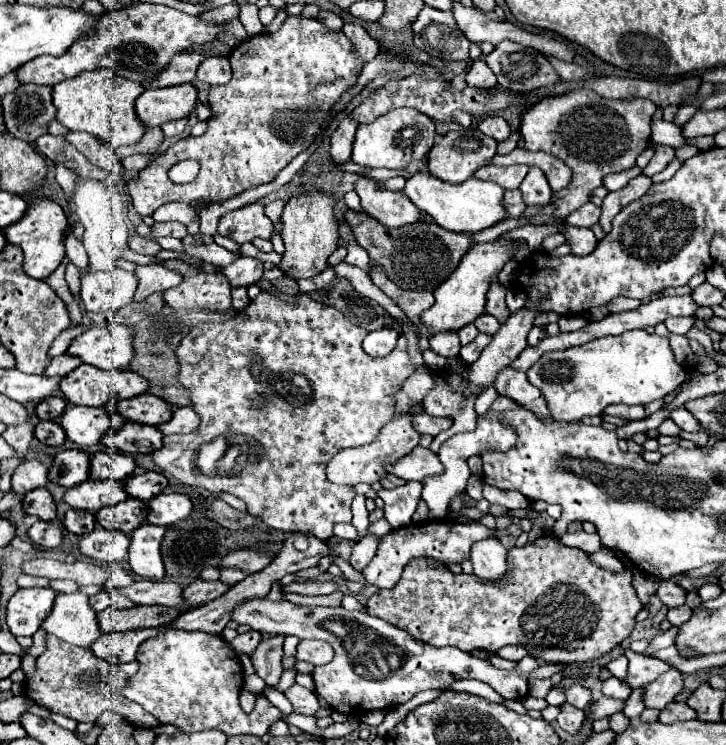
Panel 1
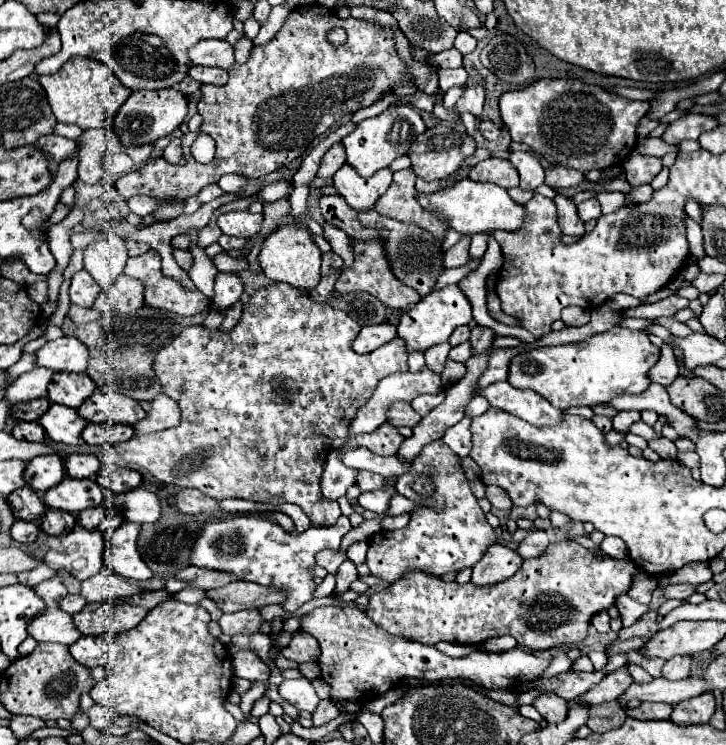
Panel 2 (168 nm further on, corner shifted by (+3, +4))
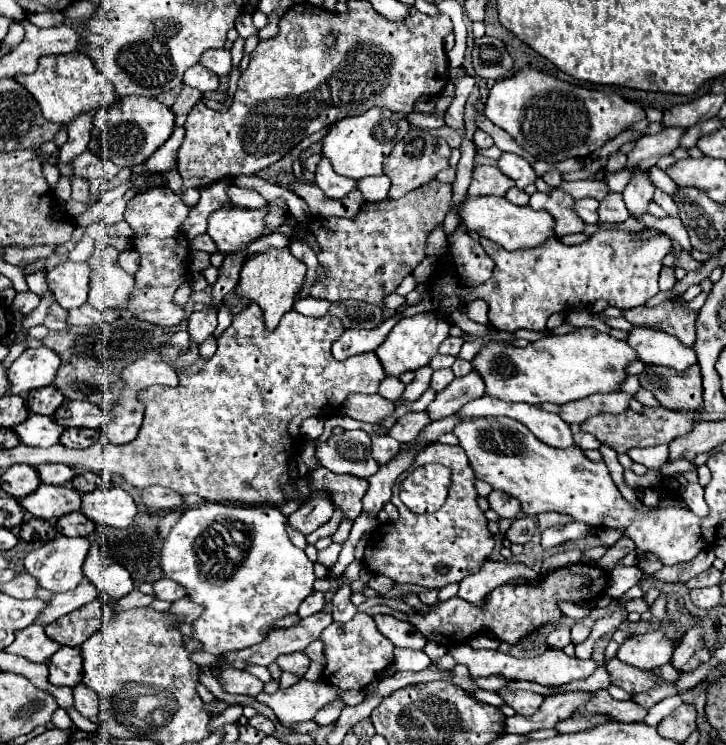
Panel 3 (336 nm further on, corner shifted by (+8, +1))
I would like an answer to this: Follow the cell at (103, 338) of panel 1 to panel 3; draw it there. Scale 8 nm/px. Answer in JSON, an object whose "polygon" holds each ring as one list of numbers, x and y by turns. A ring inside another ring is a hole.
{"polygon":[[48,347,26,349,10,367,8,379,12,381,12,393,20,395,44,385,50,385,58,373,60,355]]}

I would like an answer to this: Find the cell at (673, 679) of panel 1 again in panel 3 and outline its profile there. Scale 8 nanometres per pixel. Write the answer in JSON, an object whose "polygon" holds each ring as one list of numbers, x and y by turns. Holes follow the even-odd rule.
{"polygon":[[700,629,688,631,688,633,682,637,682,641,680,641,680,645,676,647,676,651,674,651,674,657,672,657,674,669,676,669,676,671,682,671,682,667,688,663,688,659,690,659,698,649,702,649,702,647,704,647,702,631,700,631]]}

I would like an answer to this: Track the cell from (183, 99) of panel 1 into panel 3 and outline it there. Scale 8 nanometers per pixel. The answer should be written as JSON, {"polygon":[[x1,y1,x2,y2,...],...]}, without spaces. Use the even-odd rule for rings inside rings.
{"polygon":[[120,97,114,105,98,111,88,149,118,167,134,167,146,161,174,131,174,113,150,97]]}

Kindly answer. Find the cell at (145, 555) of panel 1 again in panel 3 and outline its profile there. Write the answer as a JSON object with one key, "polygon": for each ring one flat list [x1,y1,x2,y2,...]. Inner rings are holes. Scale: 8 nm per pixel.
{"polygon":[[92,545,84,561,84,575,98,587,100,593,114,601,128,595,134,589,132,575,124,567,120,567,120,563,106,559,100,553,100,549,96,549,96,545]]}

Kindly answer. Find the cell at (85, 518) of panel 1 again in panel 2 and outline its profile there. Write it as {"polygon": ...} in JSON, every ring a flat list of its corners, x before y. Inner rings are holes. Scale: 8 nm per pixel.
{"polygon":[[47,510,39,520,39,528,49,536,67,534,69,530,73,530,75,524,77,520,71,514,65,514,63,510]]}

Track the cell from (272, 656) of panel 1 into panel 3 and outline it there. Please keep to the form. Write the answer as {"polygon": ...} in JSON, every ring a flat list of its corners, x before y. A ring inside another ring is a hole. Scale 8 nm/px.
{"polygon":[[232,667,222,669,222,681,224,681,224,691,232,693,232,695,242,693,242,695,254,697,264,689,264,683,258,677,246,673,242,669,232,669]]}

